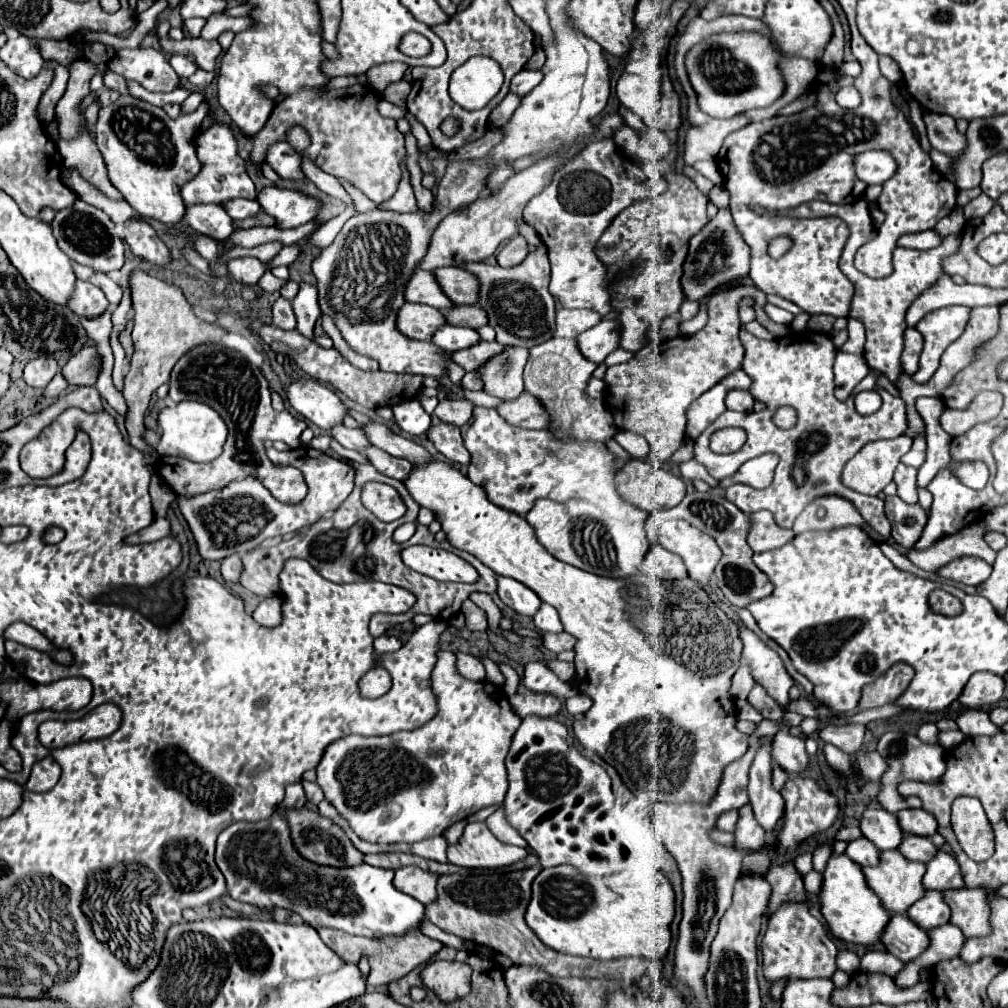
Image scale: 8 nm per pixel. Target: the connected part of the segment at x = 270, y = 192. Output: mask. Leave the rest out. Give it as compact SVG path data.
M276 186L264 188L258 194L258 202L268 216L276 220L276 228L288 230L310 222L320 208L320 202L292 190L280 190Z

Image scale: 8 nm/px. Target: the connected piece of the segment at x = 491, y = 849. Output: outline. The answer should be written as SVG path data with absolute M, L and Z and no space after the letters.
M468 822L460 840L448 848L448 862L462 868L502 868L526 856L526 848L500 842L484 822Z

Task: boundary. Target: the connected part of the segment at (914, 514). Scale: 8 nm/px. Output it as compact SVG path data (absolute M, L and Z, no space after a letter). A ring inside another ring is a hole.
M886 496L886 516L892 524L892 538L904 548L912 548L928 520L926 510L916 504L906 504L898 496Z

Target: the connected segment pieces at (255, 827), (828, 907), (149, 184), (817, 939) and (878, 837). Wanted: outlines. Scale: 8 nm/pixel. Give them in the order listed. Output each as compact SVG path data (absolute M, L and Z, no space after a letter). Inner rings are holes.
M276 812L272 814L272 818L262 822L234 822L224 828L216 840L216 864L222 870L234 900L256 904L262 910L270 910L272 906L288 908L292 912L298 912L310 926L334 926L356 936L378 940L386 936L404 936L410 930L418 930L420 924L426 920L424 904L394 888L393 870L374 868L370 864L336 870L304 860L292 846L286 820Z
M846 854L832 856L828 860L828 866L824 870L820 904L822 904L822 914L834 936L842 938L846 942L862 944L862 946L878 944L882 940L882 932L886 930L886 924L890 922L890 916L892 916L892 912L882 906L876 892L872 888L868 888L862 866L854 864Z
M120 96L114 104L100 110L96 122L96 144L106 160L108 178L140 216L158 220L166 226L176 226L184 218L186 206L180 188L202 168L190 138L194 126L196 118L192 118L192 114L182 114L172 120L162 108L134 96Z
M784 904L770 916L762 940L762 974L768 982L796 978L832 978L836 972L836 946L826 928L808 912L804 904Z
M882 808L878 810L866 810L860 822L862 834L876 844L880 850L894 850L900 846L904 832L898 824L896 814L890 814Z

